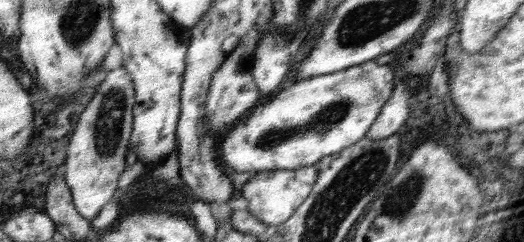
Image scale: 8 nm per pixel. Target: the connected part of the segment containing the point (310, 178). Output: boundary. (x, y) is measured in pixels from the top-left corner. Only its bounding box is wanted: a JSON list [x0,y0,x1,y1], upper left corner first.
[241,165,319,226]

